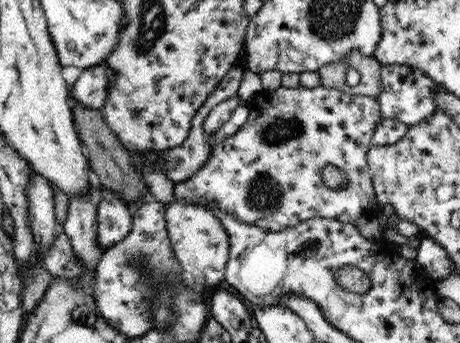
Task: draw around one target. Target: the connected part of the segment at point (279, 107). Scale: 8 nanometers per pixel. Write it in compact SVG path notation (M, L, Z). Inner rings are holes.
M298 86L296 88L284 88L279 87L267 95L262 93L255 97L249 103L249 115L247 121L241 126L241 128L234 133L234 135L224 139L222 142L218 142L211 147L211 153L208 160L192 175L187 181L182 181L176 184L173 193L174 198L178 202L186 202L187 204L194 204L197 206L213 206L213 208L219 208L232 216L235 216L238 220L245 222L246 224L252 224L267 230L268 232L280 232L285 228L297 226L297 224L304 223L306 220L323 218L323 219L336 219L343 223L350 223L356 225L356 220L360 216L376 217L374 216L375 210L373 209L373 200L375 200L376 192L373 187L373 173L369 168L368 152L371 147L372 137L376 130L376 125L381 120L381 107L376 97L366 95L356 95L344 93L336 88L330 88L325 86L316 86L316 88L304 88ZM327 164L333 164L338 168L341 168L347 176L347 183L344 183L337 189L331 189L325 184L323 179L323 168Z

